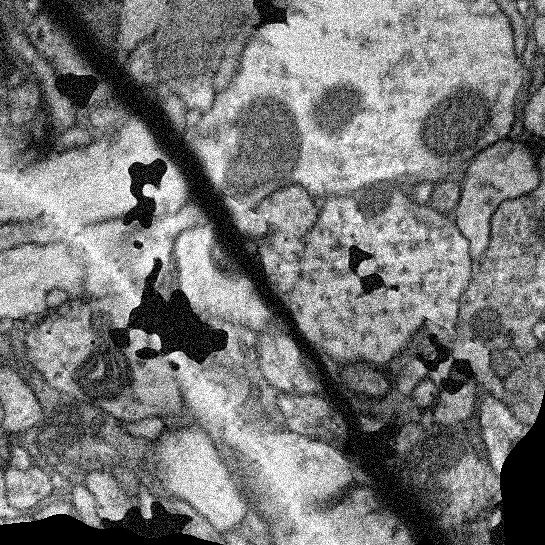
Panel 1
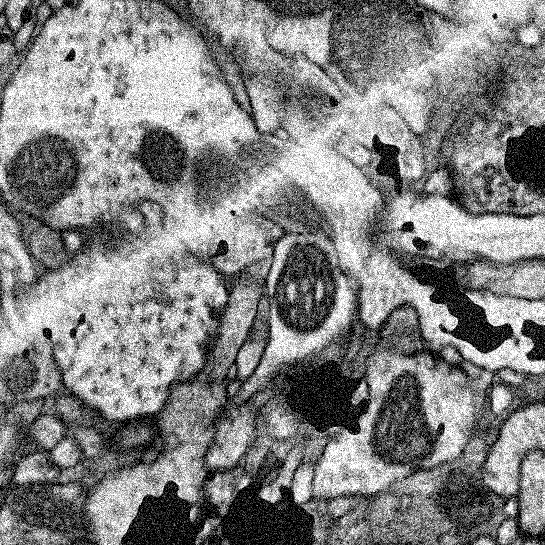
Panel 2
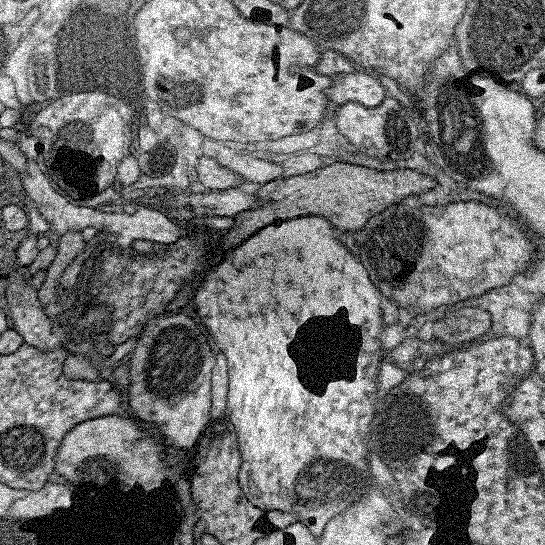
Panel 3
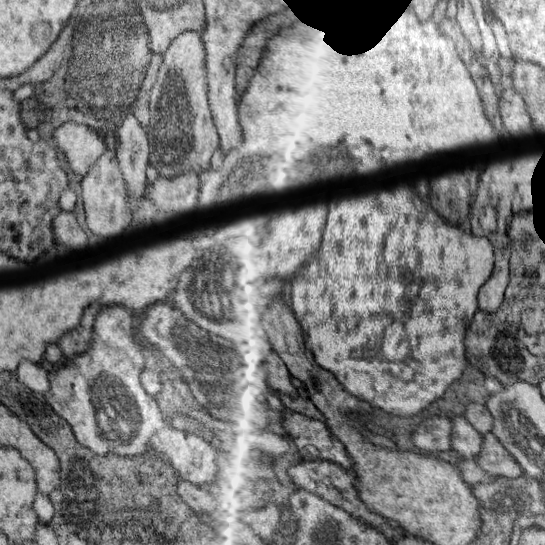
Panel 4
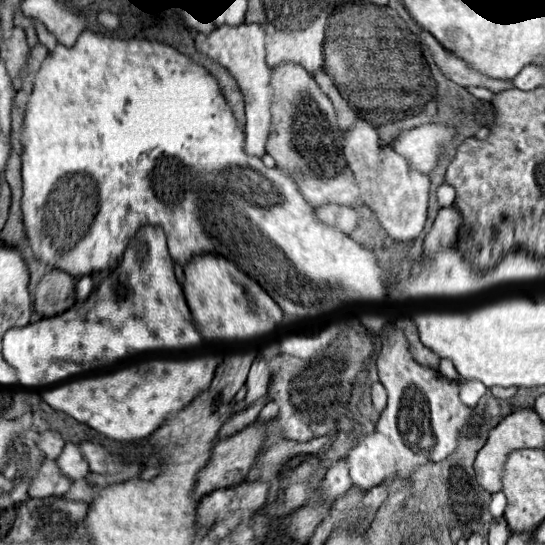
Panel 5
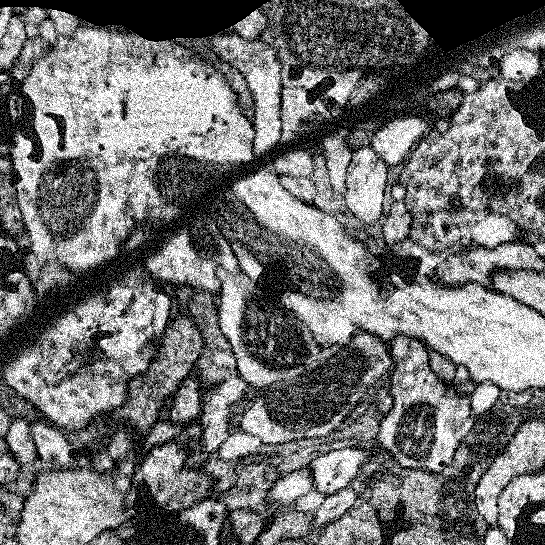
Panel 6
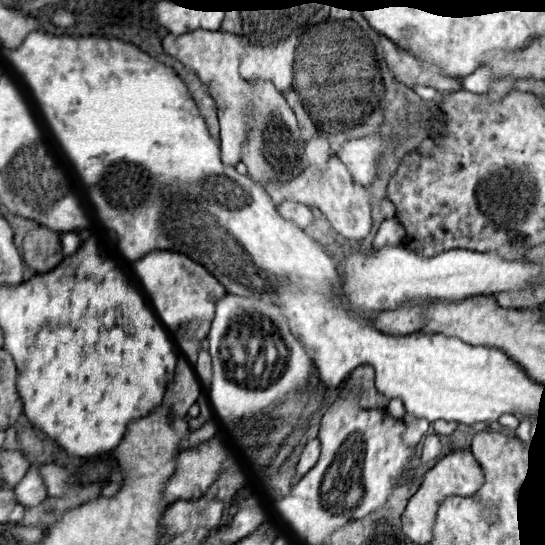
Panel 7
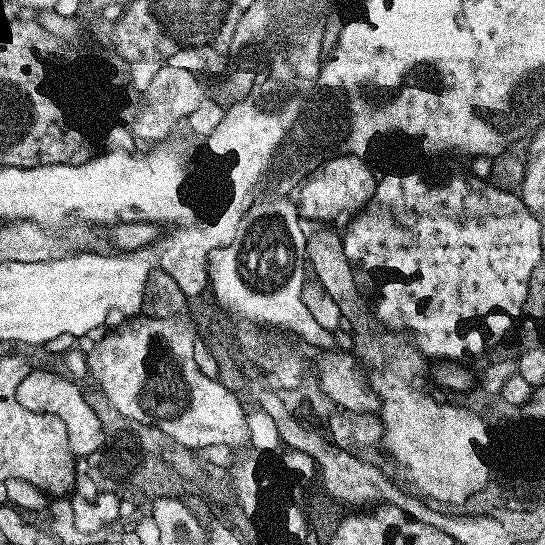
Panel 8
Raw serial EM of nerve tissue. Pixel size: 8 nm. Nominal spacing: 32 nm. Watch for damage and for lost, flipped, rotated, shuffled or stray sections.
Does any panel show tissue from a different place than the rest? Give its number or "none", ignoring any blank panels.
3

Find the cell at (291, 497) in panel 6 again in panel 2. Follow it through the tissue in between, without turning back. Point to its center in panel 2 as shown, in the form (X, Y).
(302, 489)

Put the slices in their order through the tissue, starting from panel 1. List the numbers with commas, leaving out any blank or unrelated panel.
1, 8, 2, 7, 5, 4, 6

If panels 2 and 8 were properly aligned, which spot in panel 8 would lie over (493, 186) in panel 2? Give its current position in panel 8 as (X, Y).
(58, 137)

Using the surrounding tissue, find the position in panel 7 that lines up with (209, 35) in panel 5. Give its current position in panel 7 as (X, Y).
(179, 36)

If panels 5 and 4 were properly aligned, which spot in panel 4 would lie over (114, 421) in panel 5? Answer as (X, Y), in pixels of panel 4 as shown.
(409, 396)

